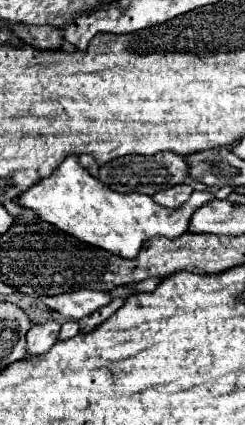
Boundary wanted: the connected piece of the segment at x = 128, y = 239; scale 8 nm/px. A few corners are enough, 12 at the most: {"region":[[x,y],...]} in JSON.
{"region":[[66,157],[18,205],[80,241],[134,259],[186,233],[194,191],[166,209],[108,189]]}

